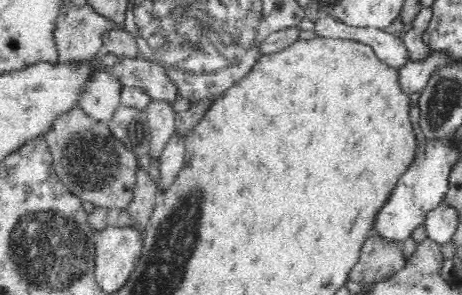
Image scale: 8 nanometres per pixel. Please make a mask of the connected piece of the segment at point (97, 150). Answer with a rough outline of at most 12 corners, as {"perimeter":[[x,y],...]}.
{"perimeter":[[76,105],[44,137],[70,192],[132,202],[137,158]]}

